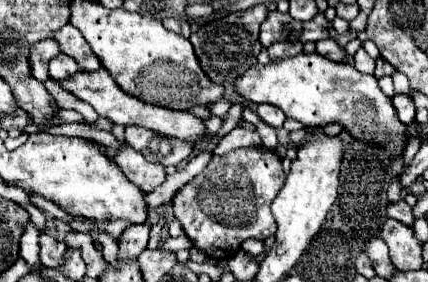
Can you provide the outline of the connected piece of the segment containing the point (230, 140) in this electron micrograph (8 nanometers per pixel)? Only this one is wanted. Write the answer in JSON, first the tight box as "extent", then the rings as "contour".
{"extent":[213,128,263,156],"contour":[[[235,128],[217,144],[213,154],[223,156],[223,154],[227,154],[231,150],[237,150],[237,148],[259,148],[259,146],[263,146],[263,144],[261,144],[261,136],[257,134],[257,130]]]}

